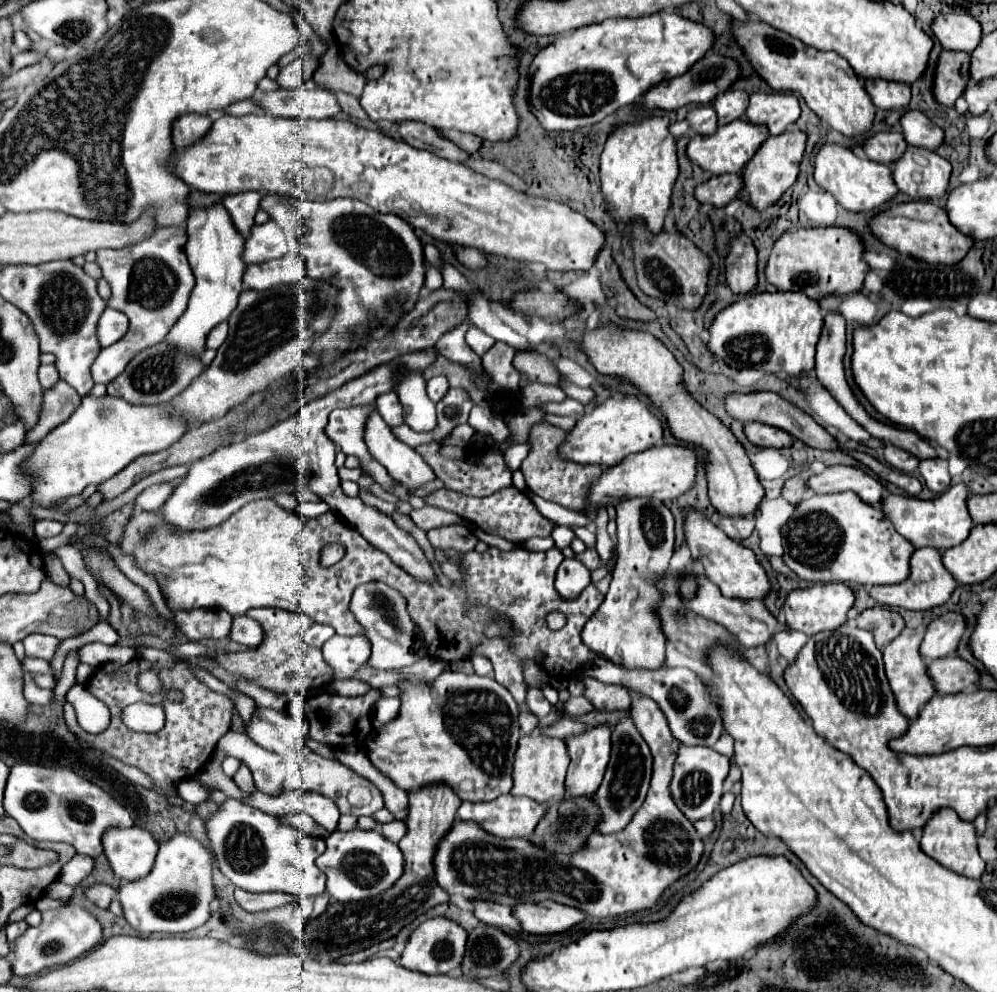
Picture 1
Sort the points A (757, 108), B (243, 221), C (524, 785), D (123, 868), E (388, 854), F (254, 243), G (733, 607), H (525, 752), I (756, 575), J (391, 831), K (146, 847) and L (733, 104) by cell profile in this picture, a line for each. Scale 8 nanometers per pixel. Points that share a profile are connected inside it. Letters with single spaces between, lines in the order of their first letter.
A
B
C H
D K
E
F
G
I
J
L

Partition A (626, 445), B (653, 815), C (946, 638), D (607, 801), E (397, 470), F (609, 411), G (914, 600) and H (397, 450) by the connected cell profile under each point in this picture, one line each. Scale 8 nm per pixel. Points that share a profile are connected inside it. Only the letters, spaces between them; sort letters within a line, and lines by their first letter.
A F
B
C
D
E H
G

